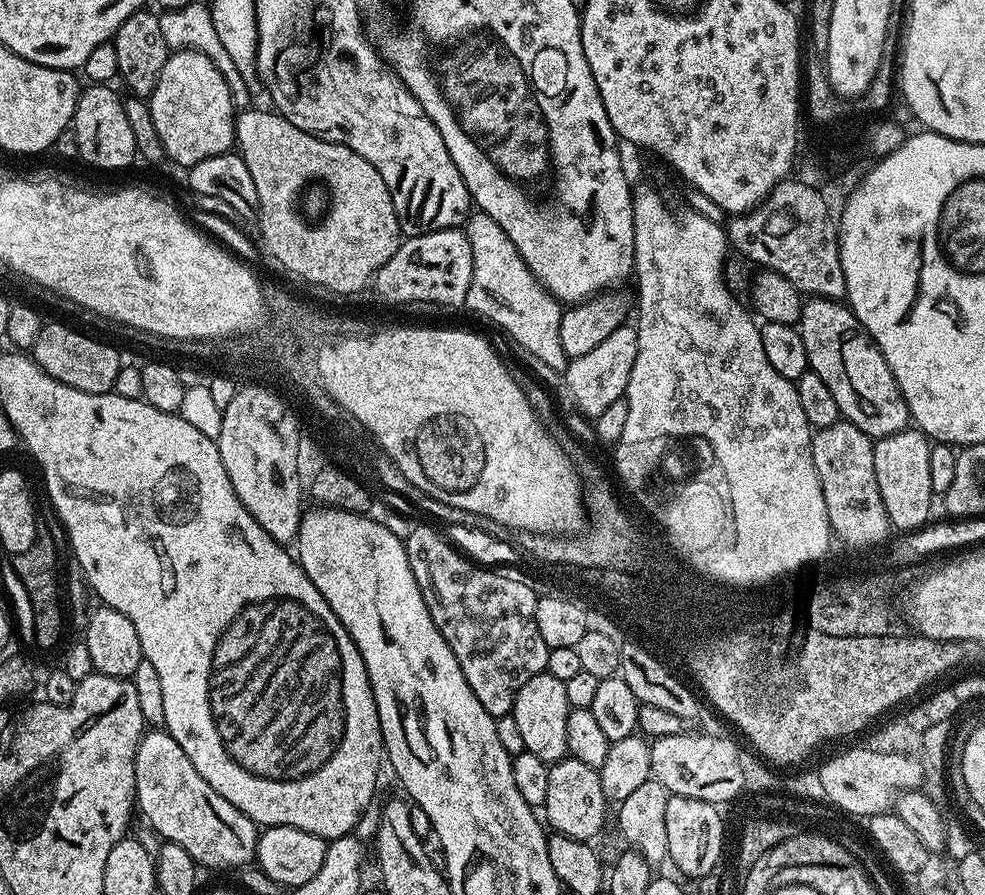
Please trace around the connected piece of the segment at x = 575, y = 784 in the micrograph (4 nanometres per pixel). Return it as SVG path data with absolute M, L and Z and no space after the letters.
M565 758L551 765L548 773L550 779L546 789L546 802L542 809L547 827L561 836L595 841L595 836L604 828L604 819L607 818L610 808L610 801L602 794L599 771L586 766L586 762Z

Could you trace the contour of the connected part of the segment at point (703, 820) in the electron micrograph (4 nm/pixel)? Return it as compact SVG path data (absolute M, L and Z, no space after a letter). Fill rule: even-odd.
M669 795L666 802L666 842L668 843L668 860L673 864L679 875L711 877L717 871L716 863L724 852L724 820L720 817L721 809L710 802L702 802L698 798Z

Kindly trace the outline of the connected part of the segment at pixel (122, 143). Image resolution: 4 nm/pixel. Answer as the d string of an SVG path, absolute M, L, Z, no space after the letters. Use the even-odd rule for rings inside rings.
M92 84L81 91L70 127L76 135L79 159L96 168L128 168L132 159L137 159L134 130L126 122L121 93L116 93L108 84Z

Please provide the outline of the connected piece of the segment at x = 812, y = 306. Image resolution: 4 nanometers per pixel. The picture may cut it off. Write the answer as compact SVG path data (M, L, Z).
M821 296L805 299L800 305L800 337L806 346L808 367L834 394L841 417L873 438L898 434L909 427L906 398L898 390L898 382L882 358L882 350L860 327L858 318L847 303Z

